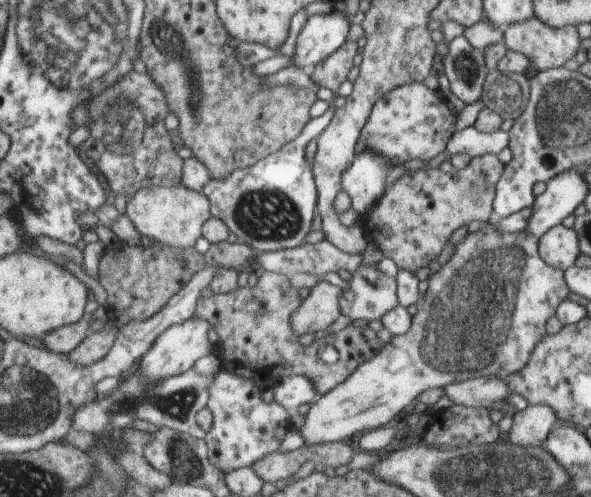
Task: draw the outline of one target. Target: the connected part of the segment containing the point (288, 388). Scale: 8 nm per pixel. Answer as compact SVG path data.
M307 376L289 377L282 383L277 383L274 390L276 401L293 412L306 403L312 404L319 393L317 385Z

